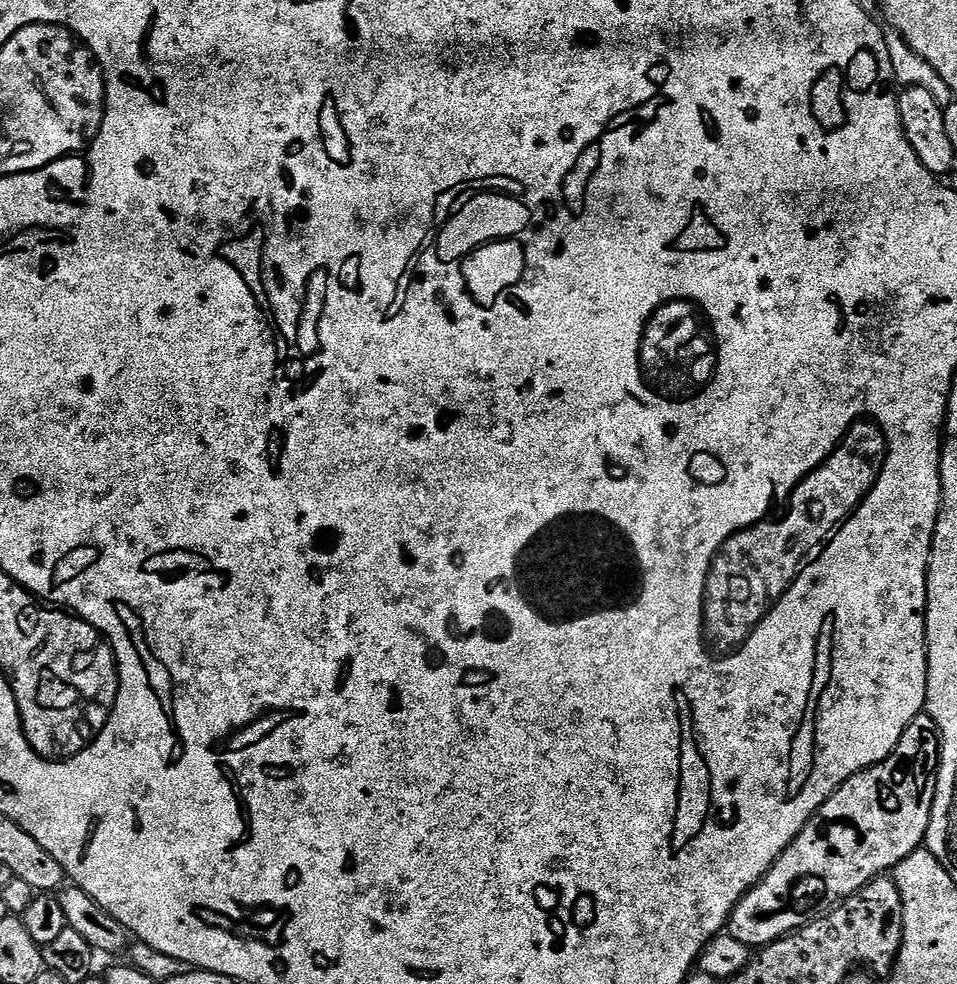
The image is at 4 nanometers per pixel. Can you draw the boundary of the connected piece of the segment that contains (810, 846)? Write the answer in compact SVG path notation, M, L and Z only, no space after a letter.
M921 714L910 722L896 751L881 764L850 777L825 804L798 838L776 859L774 866L738 902L728 920L727 935L738 938L750 950L767 948L776 940L797 932L814 918L819 918L848 897L860 892L871 880L891 873L905 858L925 843L930 814L936 797L936 772L940 768L940 731L934 718Z

